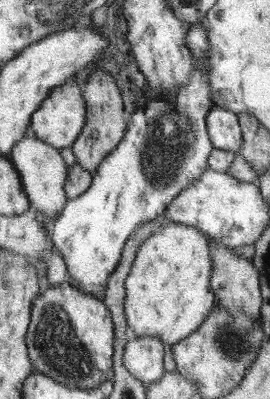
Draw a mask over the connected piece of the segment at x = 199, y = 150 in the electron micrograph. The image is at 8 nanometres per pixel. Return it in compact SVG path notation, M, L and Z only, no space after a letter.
M206 23L192 25L187 34L187 43L193 53L193 74L179 91L168 93L170 97L163 97L159 91L147 86L145 100L139 100L137 110L131 115L131 124L119 147L107 156L97 168L93 176L93 184L78 198L69 199L65 204L61 217L56 217L52 240L55 249L61 254L68 275L74 277L78 286L85 293L100 299L105 298L110 277L114 275L118 265L122 262L122 254L126 244L135 231L147 222L164 216L167 207L175 197L187 186L206 173L210 168L209 157L216 148L208 132L207 117L211 109L215 108L209 74L211 73L211 44L209 28Z

